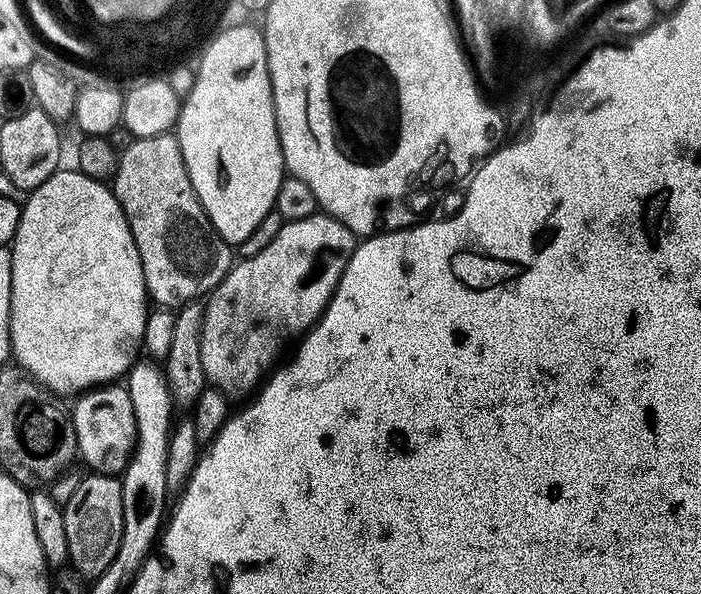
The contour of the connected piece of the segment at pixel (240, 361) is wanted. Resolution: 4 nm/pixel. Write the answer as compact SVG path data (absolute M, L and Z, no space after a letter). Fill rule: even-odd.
M327 214L290 220L279 226L281 228L261 252L233 263L226 278L222 278L222 282L206 300L200 339L204 379L229 398L240 396L243 392L251 393L273 371L274 365L281 359L280 351L316 325L320 315L328 308L330 298L358 243L353 232Z

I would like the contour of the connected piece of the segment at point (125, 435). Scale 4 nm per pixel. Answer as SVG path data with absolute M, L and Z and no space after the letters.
M113 382L90 388L77 395L74 403L76 405L71 405L70 411L79 459L84 459L92 472L123 473L136 444L134 402L127 387L123 383Z

